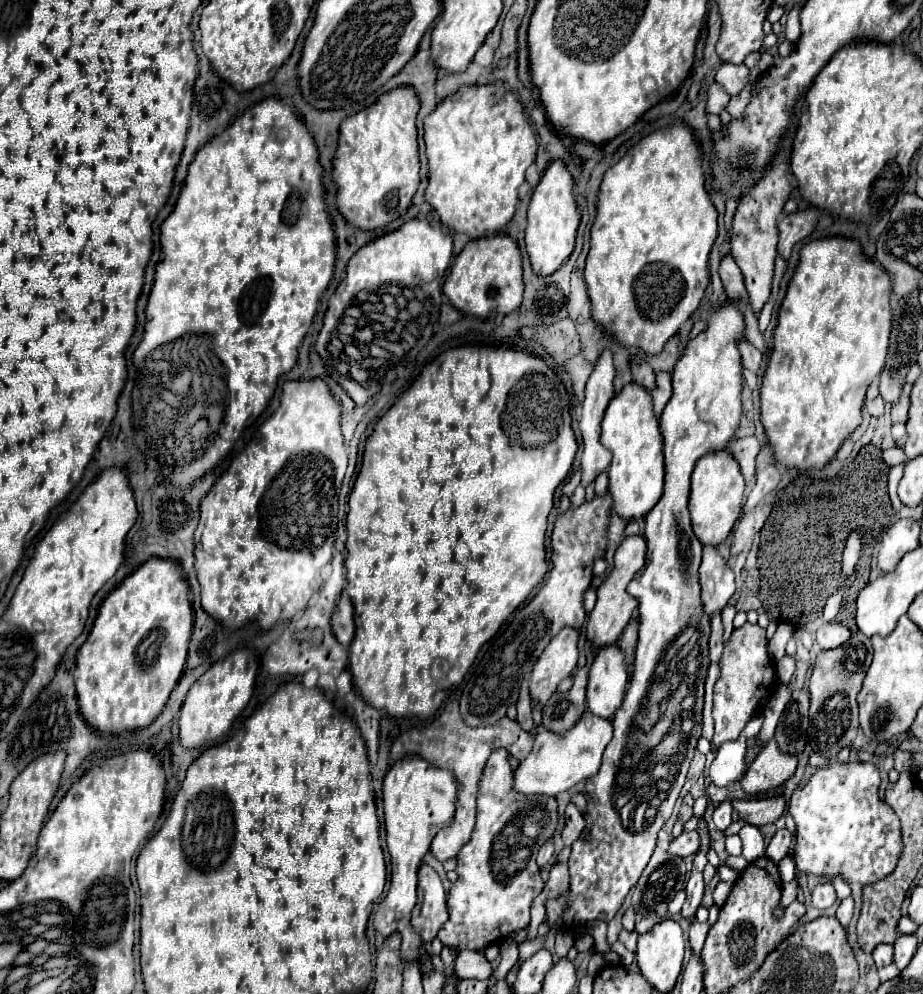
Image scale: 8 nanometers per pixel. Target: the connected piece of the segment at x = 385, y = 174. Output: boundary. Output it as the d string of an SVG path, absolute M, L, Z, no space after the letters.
M395 88L379 100L349 116L341 124L339 146L333 156L333 182L337 184L337 210L359 230L377 230L407 212L419 188L417 118L419 98L413 88Z

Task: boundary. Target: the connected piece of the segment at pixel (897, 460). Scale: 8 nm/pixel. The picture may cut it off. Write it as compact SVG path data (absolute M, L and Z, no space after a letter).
M889 448L889 450L883 450L883 460L889 464L889 466L895 466L895 464L905 464L905 452L901 448Z

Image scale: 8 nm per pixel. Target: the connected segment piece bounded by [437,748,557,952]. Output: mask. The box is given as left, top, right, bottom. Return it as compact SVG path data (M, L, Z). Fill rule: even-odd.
M503 748L495 750L485 764L479 782L477 796L477 822L471 840L457 854L457 876L459 880L447 894L449 920L437 934L443 946L453 950L485 950L493 942L505 940L511 932L517 932L529 924L529 910L533 900L543 890L543 880L537 866L537 852L545 840L549 840L557 828L557 802L547 796L521 796L513 792L513 770L509 766L509 752Z

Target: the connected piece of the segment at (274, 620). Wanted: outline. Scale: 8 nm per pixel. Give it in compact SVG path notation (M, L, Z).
M289 380L283 384L281 394L281 406L275 410L275 414L259 429L257 442L250 442L240 453L237 453L231 460L231 466L227 472L215 482L215 486L209 490L205 500L201 502L201 518L199 526L195 530L195 570L197 580L201 586L201 606L203 610L215 618L221 620L223 628L237 630L243 624L255 622L261 630L271 630L273 626L281 622L289 622L297 612L307 608L309 598L321 588L321 570L331 560L331 550L335 542L335 530L337 530L337 492L347 468L347 452L343 446L341 426L339 426L339 414L341 404L331 396L327 384L317 380Z

